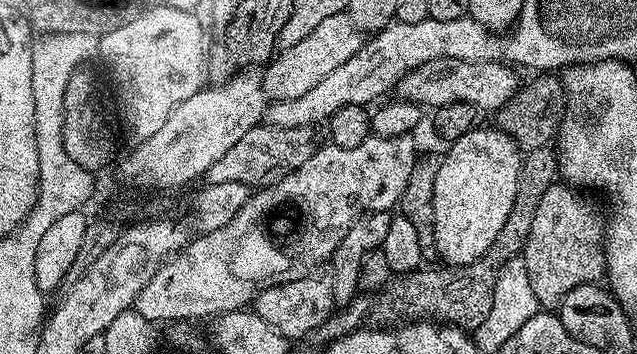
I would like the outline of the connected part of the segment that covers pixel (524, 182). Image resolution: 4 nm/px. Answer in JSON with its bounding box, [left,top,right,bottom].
[322,147,559,338]

